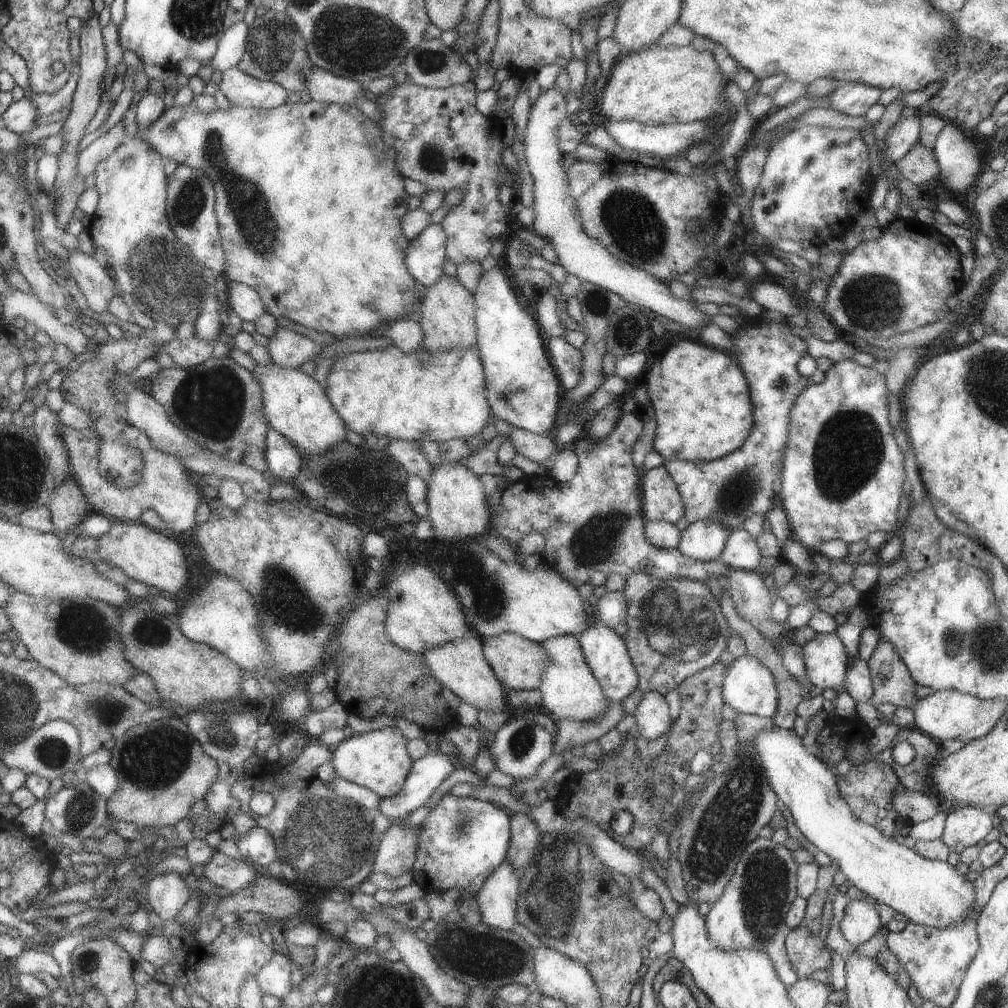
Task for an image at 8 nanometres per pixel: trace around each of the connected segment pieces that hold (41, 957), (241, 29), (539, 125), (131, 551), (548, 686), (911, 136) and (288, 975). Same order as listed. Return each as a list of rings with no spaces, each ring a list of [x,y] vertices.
[[[28,949],[23,950],[9,963],[6,961],[5,966],[7,966],[6,970],[9,978],[22,973],[36,977],[39,972],[46,972],[46,974],[52,974],[54,978],[62,982],[60,966],[50,953],[42,953]]]
[[[238,21],[228,28],[224,35],[220,36],[217,54],[209,63],[214,70],[223,72],[237,66],[237,62],[240,62],[245,51],[248,31],[248,25],[244,21]]]
[[[556,84],[548,90],[541,89],[531,104],[523,136],[524,156],[533,182],[535,219],[530,231],[554,245],[558,264],[567,274],[574,274],[582,283],[590,283],[621,296],[625,302],[636,304],[654,315],[670,318],[672,326],[694,329],[704,326],[706,315],[690,304],[692,299],[679,299],[669,291],[669,285],[654,278],[645,270],[628,265],[617,259],[600,241],[591,237],[578,220],[579,208],[571,193],[567,172],[563,167],[563,152],[559,149],[558,129],[566,120],[566,97]]]
[[[139,520],[114,522],[110,530],[97,540],[97,551],[102,560],[121,568],[129,578],[144,582],[153,593],[174,596],[186,590],[190,577],[186,556],[173,535],[154,530]]]
[[[558,635],[540,644],[547,654],[546,670],[537,688],[542,695],[541,710],[550,715],[556,723],[561,723],[565,719],[590,722],[601,717],[607,711],[608,699],[586,664],[578,639],[570,635]]]
[[[916,115],[900,119],[890,130],[886,140],[887,160],[896,164],[919,142],[920,119]]]
[[[278,952],[265,967],[257,972],[257,980],[263,994],[284,998],[292,988],[292,972],[298,966],[285,953]]]

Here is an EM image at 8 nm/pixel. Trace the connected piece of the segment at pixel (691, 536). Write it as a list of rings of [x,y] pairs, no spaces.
[[[696,521],[681,532],[676,550],[703,563],[720,560],[731,532],[725,525],[714,521]]]

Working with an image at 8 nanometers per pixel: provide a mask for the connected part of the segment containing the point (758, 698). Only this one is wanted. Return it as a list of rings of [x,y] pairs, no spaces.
[[[744,655],[734,659],[725,672],[723,702],[737,713],[758,714],[768,718],[774,716],[778,702],[778,689],[774,675],[755,658]]]

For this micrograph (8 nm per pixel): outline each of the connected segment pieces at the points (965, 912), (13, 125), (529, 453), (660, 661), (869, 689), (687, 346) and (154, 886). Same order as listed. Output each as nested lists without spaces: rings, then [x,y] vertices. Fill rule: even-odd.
[[[764,728],[753,734],[751,740],[758,749],[758,760],[766,774],[770,788],[779,798],[780,803],[790,810],[794,824],[802,834],[822,853],[830,856],[847,876],[848,884],[854,885],[864,894],[877,900],[878,904],[888,904],[895,912],[900,912],[908,922],[935,929],[947,929],[958,925],[966,919],[973,908],[975,888],[963,874],[947,861],[927,859],[914,849],[908,848],[901,841],[885,837],[875,826],[859,821],[849,804],[841,797],[837,776],[832,774],[826,765],[815,755],[810,754],[808,747],[792,729]]]
[[[23,97],[8,107],[2,115],[2,122],[9,131],[27,136],[34,128],[38,128],[45,122],[44,118],[37,121],[38,116],[36,105]]]
[[[512,427],[512,434],[507,438],[512,441],[517,454],[522,454],[528,460],[533,460],[538,464],[544,464],[554,452],[559,450],[554,437],[548,434],[537,435],[526,429]]]
[[[632,573],[627,576],[622,592],[627,600],[625,622],[628,626],[622,638],[639,676],[638,689],[644,693],[654,691],[665,696],[689,676],[718,662],[720,653],[727,646],[731,630],[722,614],[721,604],[706,583],[683,578],[660,580],[644,573]]]
[[[860,657],[848,662],[846,669],[845,688],[848,694],[858,702],[869,702],[873,698],[873,680],[869,664]],[[850,663],[854,663],[850,665]]]
[[[678,340],[665,353],[652,358],[656,362],[649,362],[643,381],[655,416],[654,451],[665,461],[708,462],[734,452],[745,443],[753,429],[753,404],[748,381],[726,350],[694,340]]]
[[[178,873],[156,875],[144,894],[150,913],[163,922],[176,918],[178,910],[182,910],[182,906],[188,902],[191,890],[186,888],[183,878]]]

